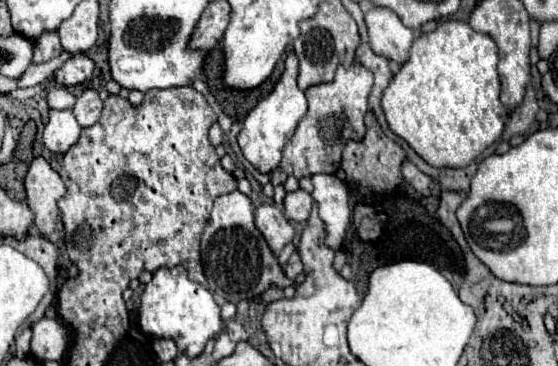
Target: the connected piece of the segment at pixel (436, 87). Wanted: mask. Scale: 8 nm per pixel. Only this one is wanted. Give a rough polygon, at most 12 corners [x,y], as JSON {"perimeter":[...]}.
{"perimeter":[[465,21],[413,41],[389,129],[433,167],[501,137],[497,45]]}

